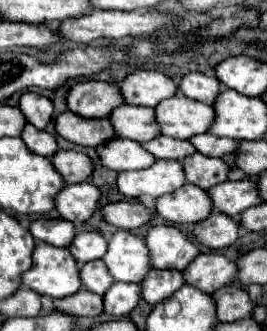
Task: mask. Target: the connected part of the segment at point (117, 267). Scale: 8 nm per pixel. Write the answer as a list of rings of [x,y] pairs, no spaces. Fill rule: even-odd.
[[[118,230],[110,238],[108,252],[102,260],[116,282],[142,282],[152,268],[144,240],[126,230]]]

